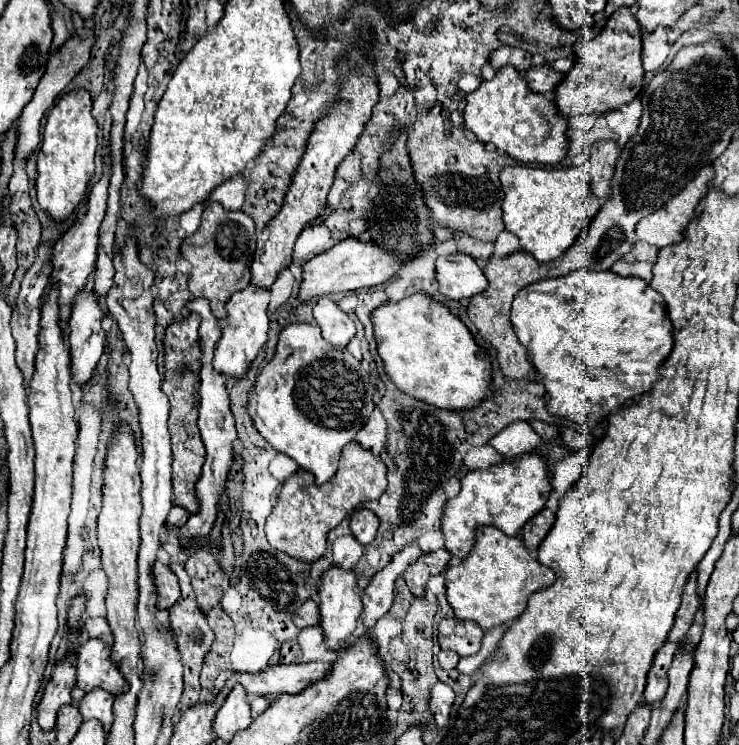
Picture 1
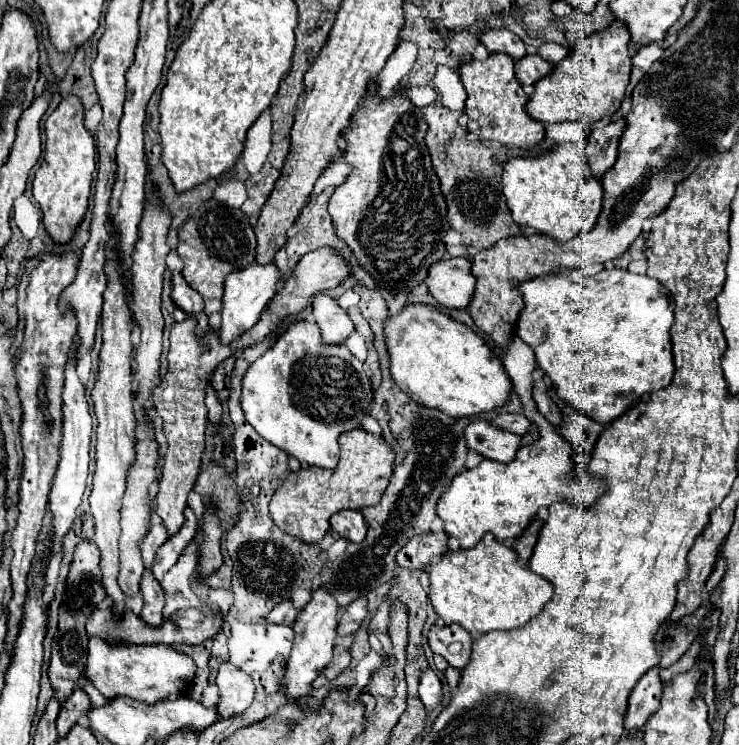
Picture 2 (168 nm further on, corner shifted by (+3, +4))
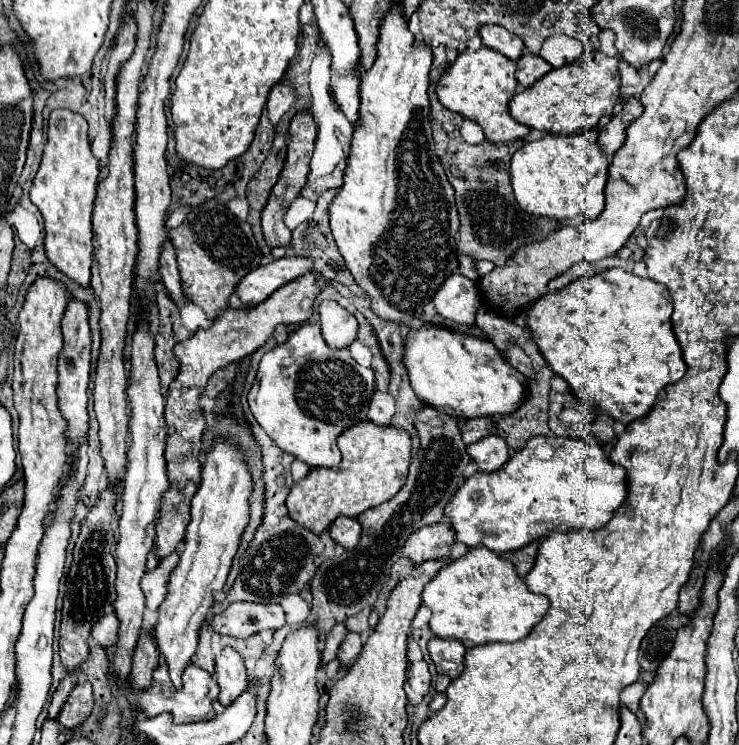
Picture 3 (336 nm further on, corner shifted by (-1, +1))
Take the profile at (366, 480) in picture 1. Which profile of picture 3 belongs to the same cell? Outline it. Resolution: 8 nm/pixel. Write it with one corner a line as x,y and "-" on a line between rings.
361,421
337,437
341,449
341,463
335,469
311,469
305,479
293,485
287,497
289,517
309,527
311,531
325,531
339,515
357,517
363,511
385,503
407,481
411,461
411,435
393,425
375,425

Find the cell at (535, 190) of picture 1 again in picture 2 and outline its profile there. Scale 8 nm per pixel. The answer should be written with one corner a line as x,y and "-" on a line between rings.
585,142
559,144
541,158
511,158
503,168
503,186
513,220
557,242
589,232
601,212
603,188
591,176
585,160

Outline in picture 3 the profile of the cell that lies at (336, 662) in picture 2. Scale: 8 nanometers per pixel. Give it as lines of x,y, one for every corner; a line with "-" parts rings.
351,631
351,633
345,635
343,643
339,645
337,657
339,657
343,663
353,663
353,661
357,659
357,655
361,653
361,647
363,647
363,643
361,643
359,633
353,633
353,631

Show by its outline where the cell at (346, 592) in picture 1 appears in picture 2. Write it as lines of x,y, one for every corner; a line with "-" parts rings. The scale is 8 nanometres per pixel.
317,588
313,592
309,604
301,610
297,622
293,624
295,642
293,642
293,650
291,650
287,670
285,670
285,678
283,678
287,692
293,698
311,694
311,682
317,678
319,670
323,670
329,664
329,660
333,656
337,626
339,626
339,618
341,618
341,608
337,608
337,606
339,604
337,604
335,596
327,588

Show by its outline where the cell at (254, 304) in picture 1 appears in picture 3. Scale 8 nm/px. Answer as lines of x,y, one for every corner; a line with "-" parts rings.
283,257
275,259
267,265
257,267
245,279
241,279
237,287
237,295
243,303
243,307
253,307
263,303
273,291
283,287
289,281
295,281
297,277
313,271
313,259
309,257

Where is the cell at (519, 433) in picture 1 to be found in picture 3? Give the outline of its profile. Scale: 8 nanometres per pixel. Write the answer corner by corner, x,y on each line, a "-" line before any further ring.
493,435
471,443
467,447
467,453
477,463
479,471
485,471
485,473
493,473
501,469
503,463
509,459
509,447
505,447
505,443
501,443
501,439

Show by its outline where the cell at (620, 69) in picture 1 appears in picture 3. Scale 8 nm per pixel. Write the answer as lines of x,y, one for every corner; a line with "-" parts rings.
601,51
581,53
577,63
551,69
547,75
537,79
533,87
515,93
509,101
509,113
517,123
529,129
541,129
555,135
573,135
593,129
603,115
613,113
619,101
621,79
617,65
617,57
607,57

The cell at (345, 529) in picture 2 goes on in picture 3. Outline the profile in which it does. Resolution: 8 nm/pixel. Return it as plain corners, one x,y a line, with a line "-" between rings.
337,517
331,523
329,533
331,533
331,539
335,543
343,545
345,549
353,549
359,543
359,537
361,537
361,525
353,517

